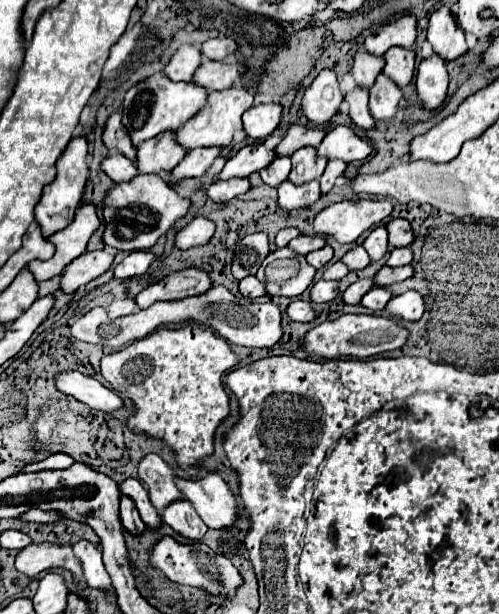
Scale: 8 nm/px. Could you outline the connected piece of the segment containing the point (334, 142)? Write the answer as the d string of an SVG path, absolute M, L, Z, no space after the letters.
M335 127L331 129L325 139L321 141L321 145L317 147L317 155L319 157L327 157L327 159L341 159L345 163L349 161L363 161L369 157L371 153L371 145L361 139L359 135L355 135L349 127Z

